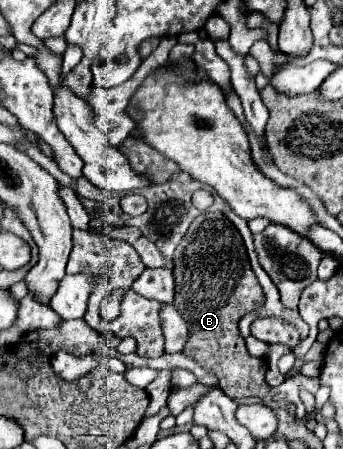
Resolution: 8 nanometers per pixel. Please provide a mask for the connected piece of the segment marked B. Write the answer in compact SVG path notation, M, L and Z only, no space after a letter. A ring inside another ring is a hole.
M221 212L199 214L185 238L179 242L173 256L175 276L175 302L173 306L189 326L189 338L183 354L193 358L201 368L211 370L219 378L219 386L231 398L235 396L261 396L271 392L265 382L267 358L255 358L245 346L239 332L239 320L265 304L265 294L255 278L247 250L237 228Z

